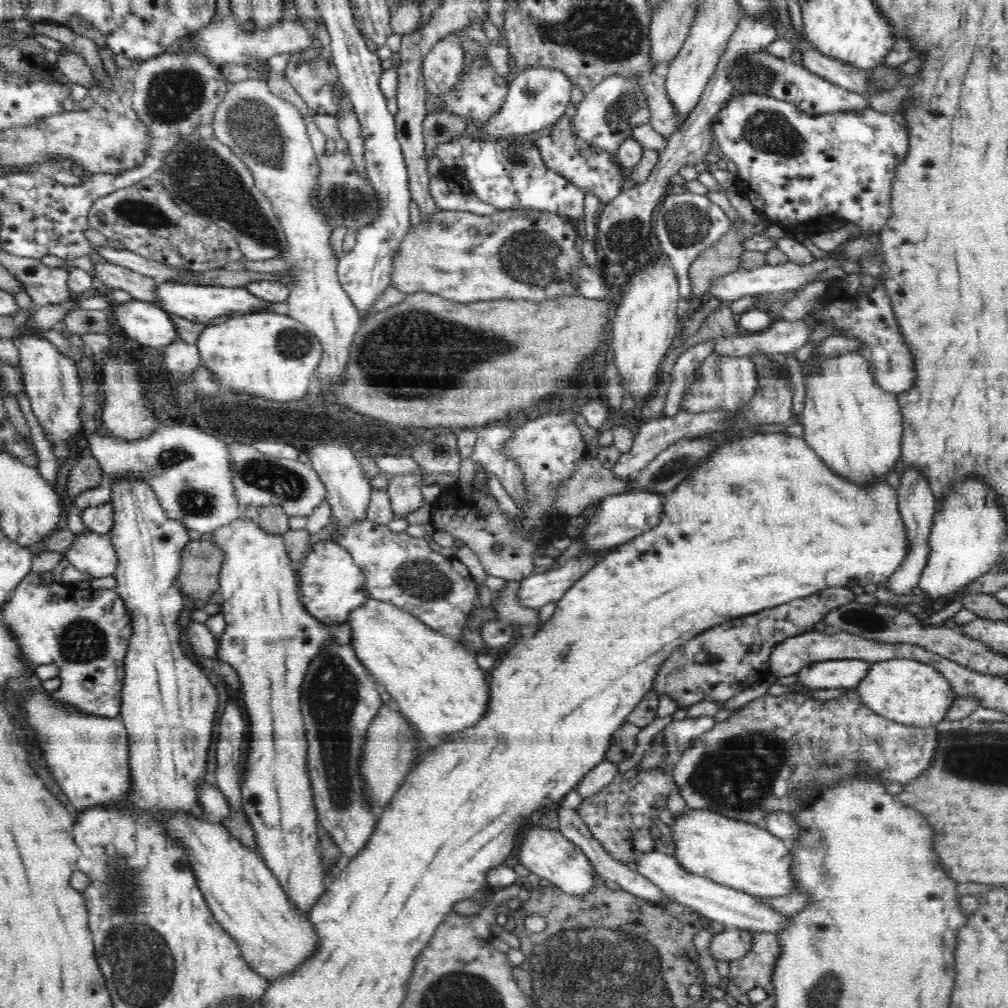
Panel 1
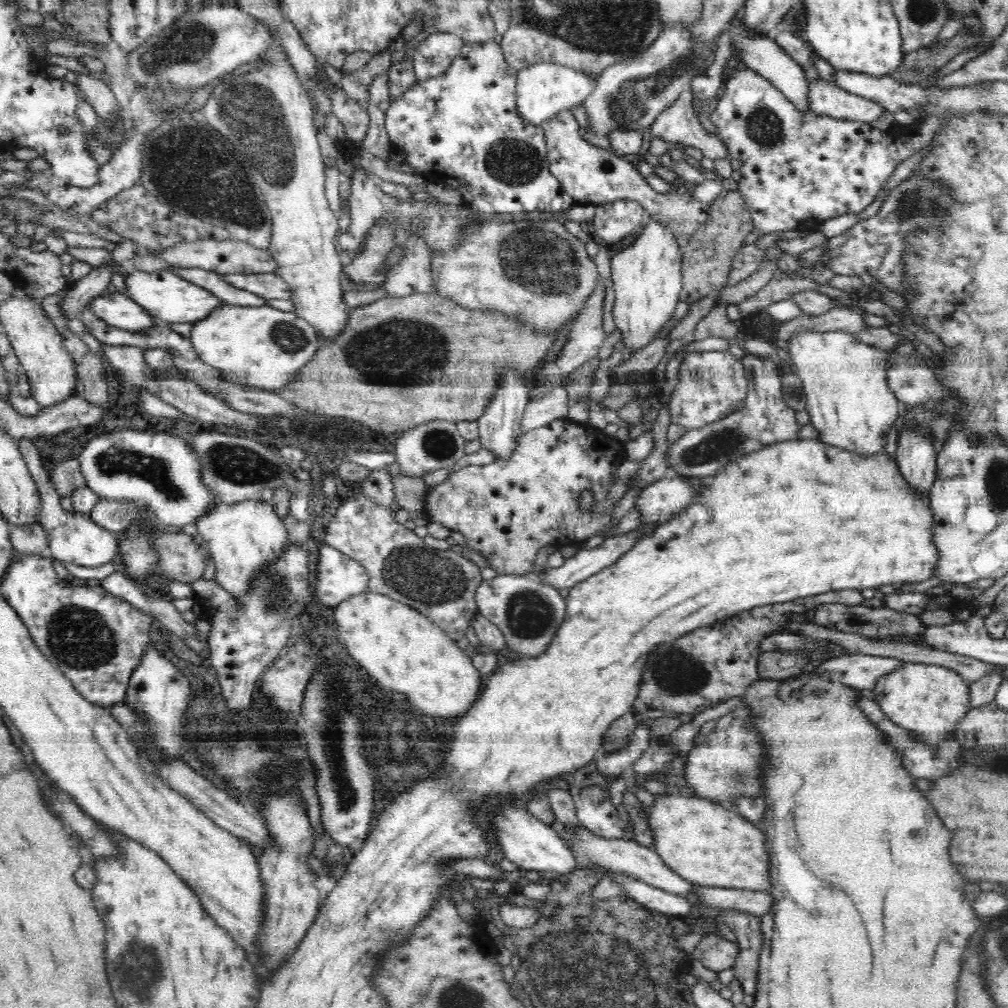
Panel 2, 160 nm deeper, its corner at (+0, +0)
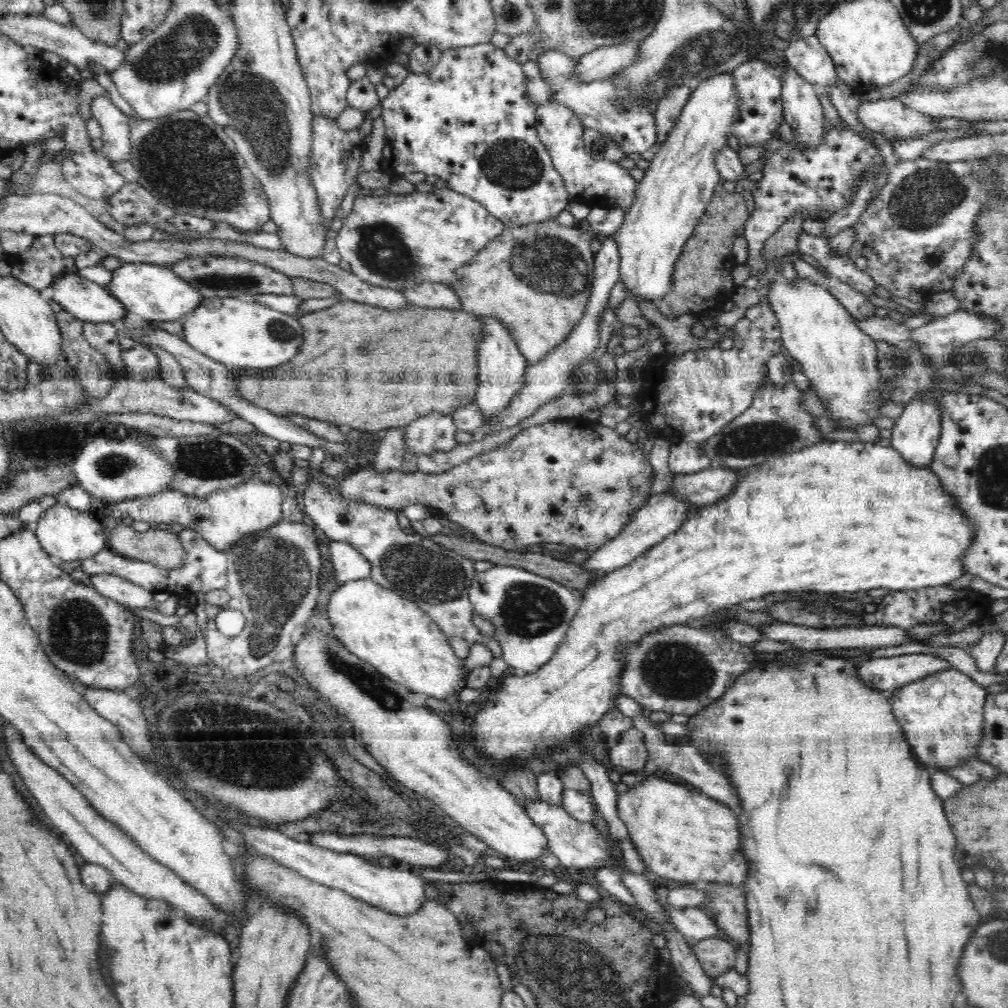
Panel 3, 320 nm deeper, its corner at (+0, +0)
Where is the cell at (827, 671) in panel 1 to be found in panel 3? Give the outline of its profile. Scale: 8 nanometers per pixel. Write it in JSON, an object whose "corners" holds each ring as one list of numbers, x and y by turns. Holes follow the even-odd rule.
{"corners":[[904,654,892,658,862,660,859,678,872,689,897,690,938,671,952,669,950,662,934,654]]}

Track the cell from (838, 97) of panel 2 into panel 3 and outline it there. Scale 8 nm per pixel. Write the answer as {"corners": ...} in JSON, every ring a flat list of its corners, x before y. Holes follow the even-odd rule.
{"corners":[[891,96,886,100,860,102,856,108,860,123,870,131,892,138,918,138,936,132,936,118,914,112]]}

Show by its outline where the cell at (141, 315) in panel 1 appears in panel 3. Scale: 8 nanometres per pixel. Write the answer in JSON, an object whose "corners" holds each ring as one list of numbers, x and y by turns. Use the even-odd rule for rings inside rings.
{"corners":[[64,273,54,279,51,284,54,294,52,301,60,304,64,311,72,314,78,320,88,322,110,322,116,324,126,318,128,312,125,304,120,303,109,290,92,280,87,280,79,274]]}

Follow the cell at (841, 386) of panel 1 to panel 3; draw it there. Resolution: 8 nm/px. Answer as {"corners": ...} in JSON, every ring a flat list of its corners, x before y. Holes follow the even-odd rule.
{"corners":[[782,276,780,279,773,279,769,290,766,299,770,301,772,311,779,320,783,346,802,364,802,370,814,386,813,398,819,397,826,404,825,408,830,410,832,420,838,420,842,428,858,430,873,424,878,408,884,404,878,392,880,375,876,368,875,340,860,330,854,317,822,285,802,277,792,282]]}

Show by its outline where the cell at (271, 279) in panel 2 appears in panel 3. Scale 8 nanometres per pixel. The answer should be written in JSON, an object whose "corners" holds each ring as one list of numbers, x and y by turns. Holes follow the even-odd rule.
{"corners":[[188,258,188,260,182,260,178,264,166,267,168,270,174,270,186,282,191,283,208,300,215,297,231,297,248,302,256,301,256,298,262,294,294,295,292,277,275,272,266,265,255,264,248,260,237,260,237,258,208,258,208,260,198,258,198,260,193,260,193,258]]}

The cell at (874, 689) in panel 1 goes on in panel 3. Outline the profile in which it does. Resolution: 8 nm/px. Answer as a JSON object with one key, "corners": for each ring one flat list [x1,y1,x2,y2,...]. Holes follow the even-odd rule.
{"corners":[[952,668,899,687,889,698,889,705,917,760,932,771,934,767,941,770,976,757,986,697,984,687]]}

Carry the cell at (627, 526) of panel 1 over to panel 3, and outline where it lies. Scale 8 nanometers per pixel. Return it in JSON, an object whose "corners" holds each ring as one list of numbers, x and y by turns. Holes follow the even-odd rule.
{"corners":[[706,469,695,473,676,475,672,492,684,496,686,504,707,504,718,502,727,495,735,484,734,469]]}

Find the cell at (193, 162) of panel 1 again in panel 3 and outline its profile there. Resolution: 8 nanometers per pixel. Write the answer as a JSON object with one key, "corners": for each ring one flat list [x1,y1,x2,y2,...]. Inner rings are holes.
{"corners":[[188,109,155,119,134,120,129,117,129,127,130,161,138,170,142,186,156,195,164,206,176,213,183,211,207,220,222,220,240,230,254,230,271,220,270,204,263,187,258,186,258,180,250,174,244,160,234,149,234,139,209,115,200,116]]}

